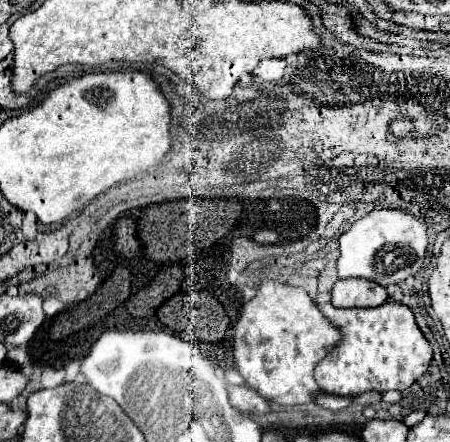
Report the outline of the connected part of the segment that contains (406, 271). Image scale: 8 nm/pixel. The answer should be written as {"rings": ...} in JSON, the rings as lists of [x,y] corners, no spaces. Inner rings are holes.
{"rings":[[[373,210],[339,236],[341,256],[337,260],[337,274],[339,278],[365,278],[379,286],[401,284],[423,266],[425,248],[427,226],[419,218],[403,210]]]}

